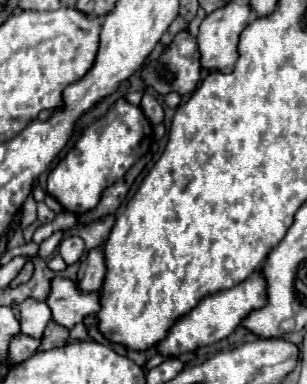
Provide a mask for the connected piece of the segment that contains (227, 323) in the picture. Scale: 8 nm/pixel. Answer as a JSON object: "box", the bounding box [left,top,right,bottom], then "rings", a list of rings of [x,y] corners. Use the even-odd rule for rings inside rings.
{"box":[158,270,264,356],"rings":[[[256,270],[252,274],[252,278],[240,282],[238,286],[206,296],[192,312],[188,312],[186,316],[182,316],[168,332],[168,336],[158,344],[158,352],[164,356],[178,356],[178,354],[186,354],[192,352],[200,346],[208,346],[214,344],[222,338],[226,338],[228,334],[232,334],[240,320],[252,310],[252,308],[260,308],[260,304],[264,304],[264,278],[260,276],[260,272]]]}

